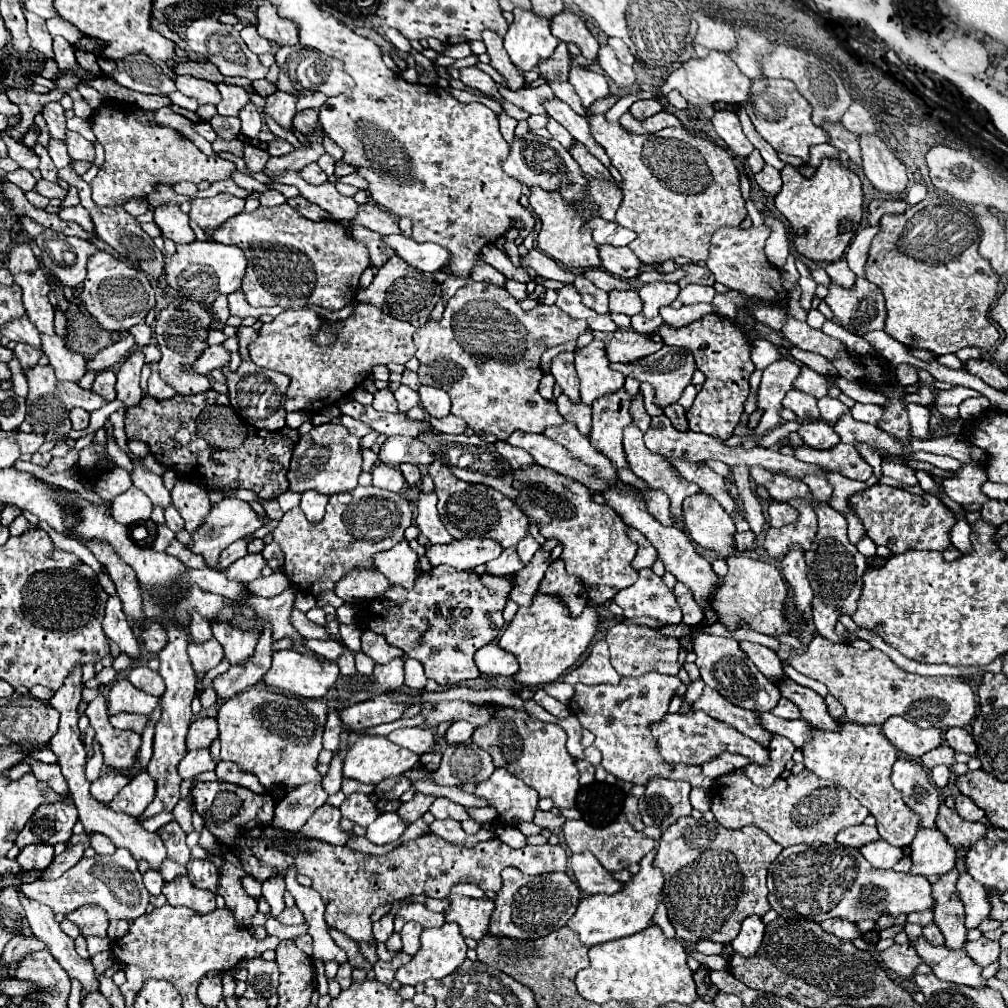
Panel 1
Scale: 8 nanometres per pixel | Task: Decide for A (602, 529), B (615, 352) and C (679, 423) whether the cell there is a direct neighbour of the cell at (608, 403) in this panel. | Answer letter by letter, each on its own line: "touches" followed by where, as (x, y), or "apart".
A: apart
B: apart
C: apart

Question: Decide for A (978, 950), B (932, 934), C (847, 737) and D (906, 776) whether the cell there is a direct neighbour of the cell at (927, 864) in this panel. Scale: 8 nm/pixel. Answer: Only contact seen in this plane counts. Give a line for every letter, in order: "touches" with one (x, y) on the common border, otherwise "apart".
A: apart
B: apart
C: touches (914, 837)
D: touches (927, 828)

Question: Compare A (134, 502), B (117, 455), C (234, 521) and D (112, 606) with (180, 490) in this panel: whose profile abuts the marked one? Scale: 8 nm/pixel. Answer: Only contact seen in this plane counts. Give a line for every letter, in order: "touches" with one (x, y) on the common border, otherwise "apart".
A: apart
B: apart
C: touches (205, 519)
D: apart

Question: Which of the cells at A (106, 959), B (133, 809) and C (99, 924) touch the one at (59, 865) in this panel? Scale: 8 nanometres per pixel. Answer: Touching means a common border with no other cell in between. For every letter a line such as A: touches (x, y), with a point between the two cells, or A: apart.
A: apart
B: apart
C: apart

